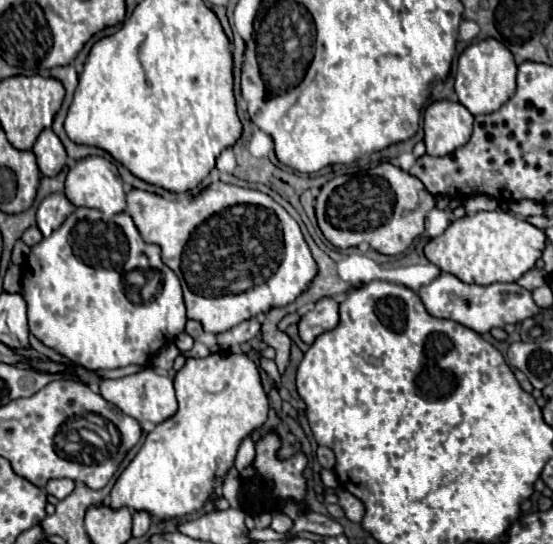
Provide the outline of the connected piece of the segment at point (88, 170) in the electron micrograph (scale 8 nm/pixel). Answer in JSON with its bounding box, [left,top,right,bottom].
[66,157,126,213]

